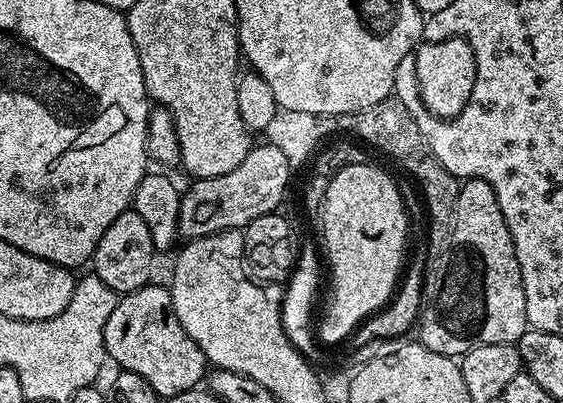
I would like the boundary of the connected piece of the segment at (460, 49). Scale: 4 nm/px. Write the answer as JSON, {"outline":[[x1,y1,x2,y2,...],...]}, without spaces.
{"outline":[[451,37,431,43,423,41,418,44,413,57,418,92,424,105,437,119,457,117,472,93,472,85,476,85,476,61,466,40,461,37]]}

